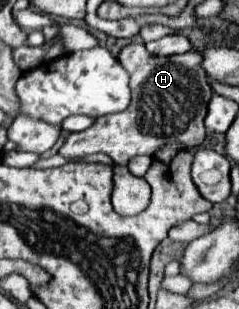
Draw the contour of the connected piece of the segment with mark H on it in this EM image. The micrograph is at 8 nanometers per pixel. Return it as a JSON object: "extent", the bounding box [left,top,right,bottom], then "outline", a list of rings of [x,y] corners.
{"extent":[60,44,212,164],"outline":[[[128,44],[118,52],[118,62],[130,76],[132,100],[126,110],[100,116],[84,132],[68,136],[60,154],[66,158],[80,158],[88,154],[108,154],[116,164],[128,164],[138,154],[154,156],[164,144],[180,144],[184,148],[198,148],[206,136],[206,106],[212,96],[210,80],[200,68],[200,54],[186,52],[176,56],[150,56],[144,44]]]}

